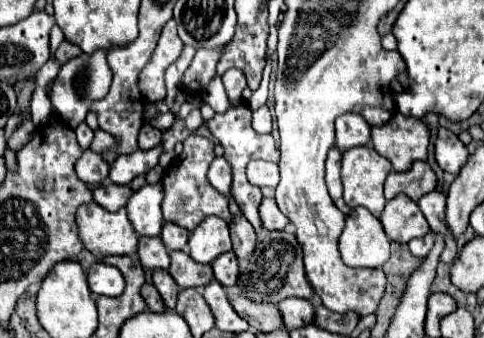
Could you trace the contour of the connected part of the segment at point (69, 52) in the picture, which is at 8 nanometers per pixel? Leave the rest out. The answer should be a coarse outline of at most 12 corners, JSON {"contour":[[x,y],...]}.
{"contour":[[64,40],[54,52],[60,64],[78,56],[80,50],[76,44]]}

